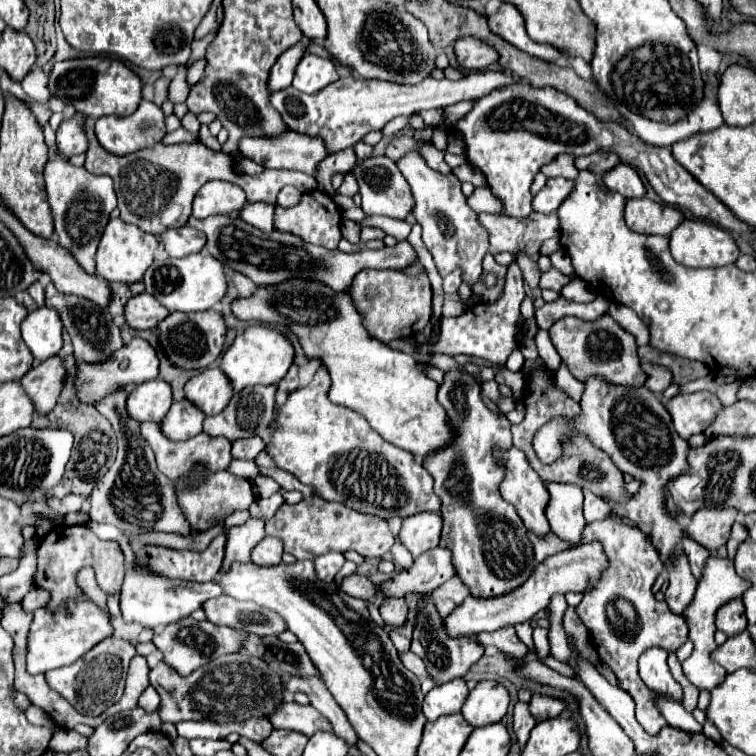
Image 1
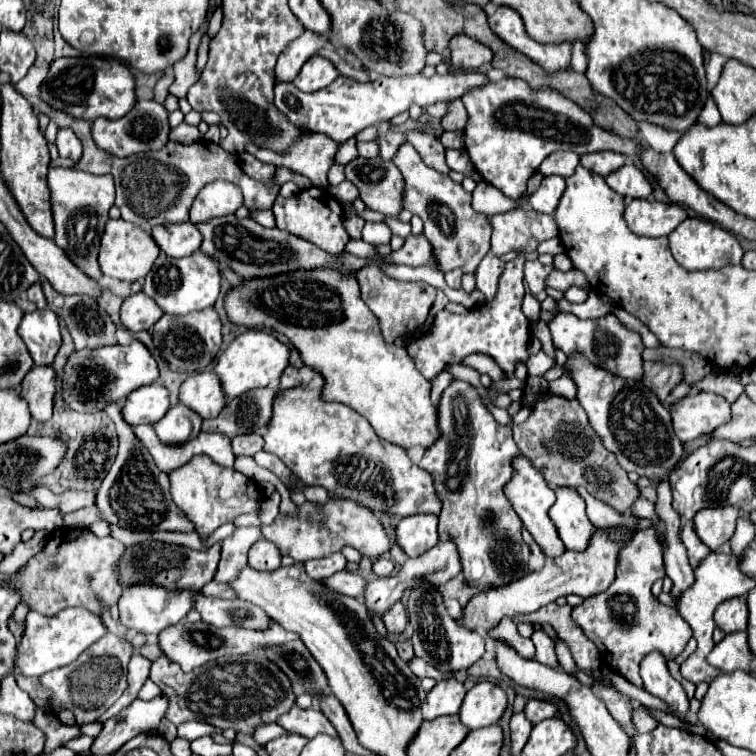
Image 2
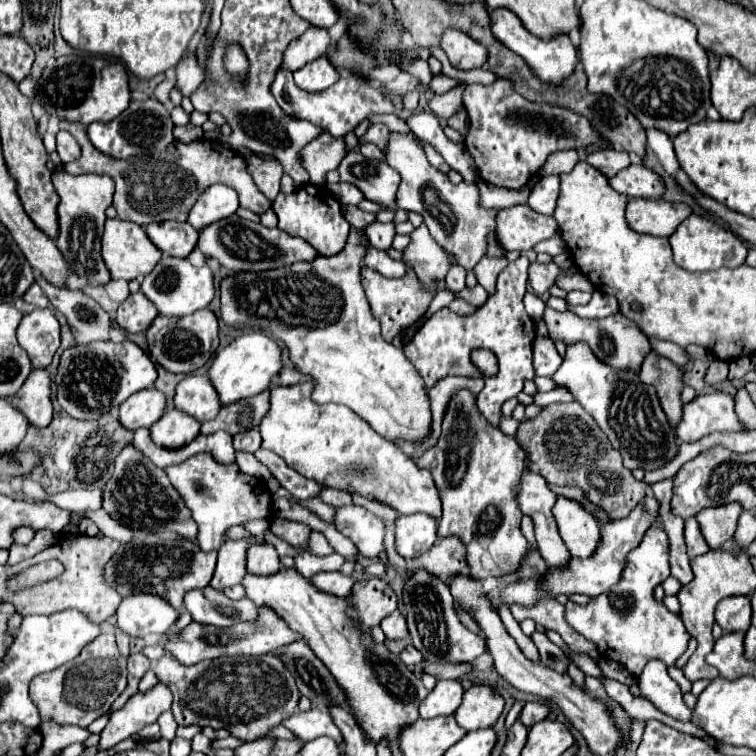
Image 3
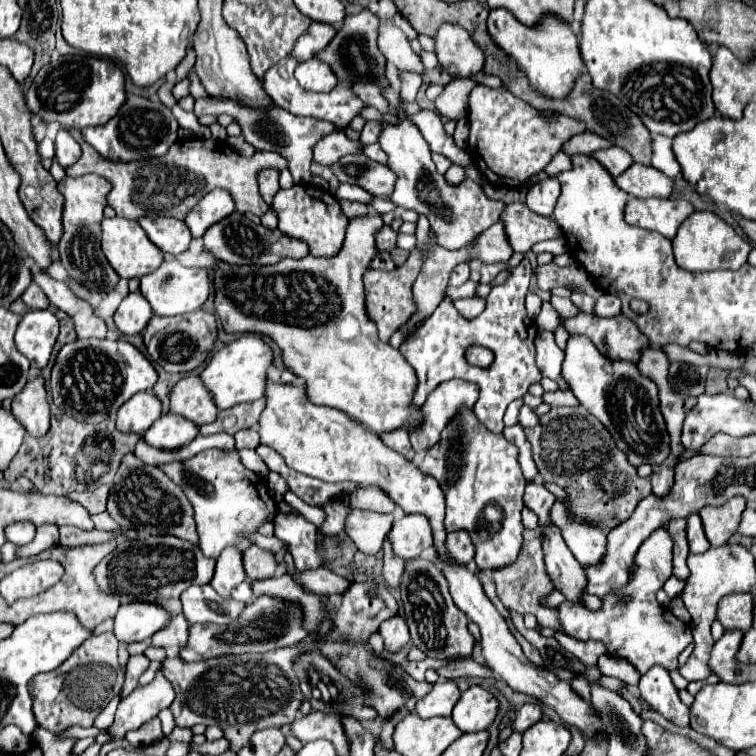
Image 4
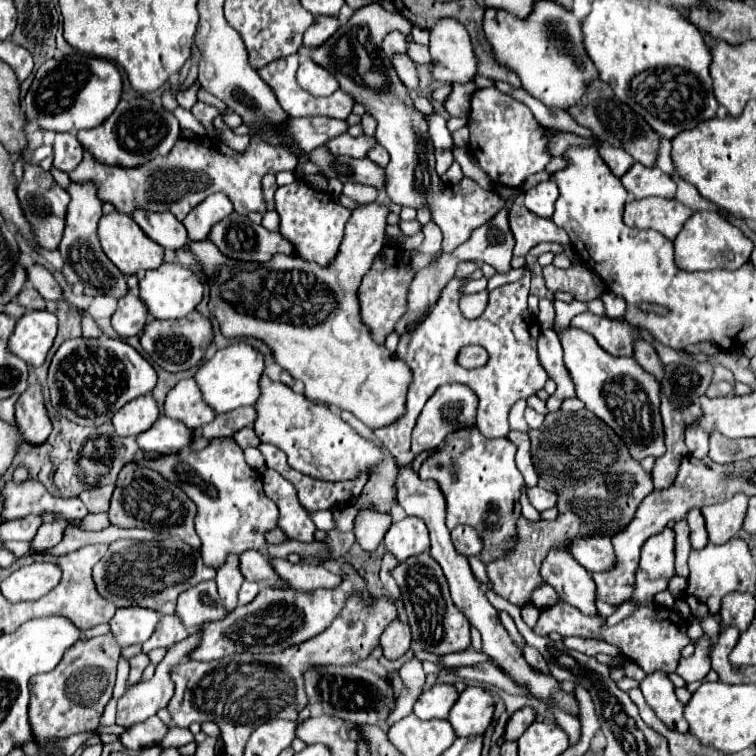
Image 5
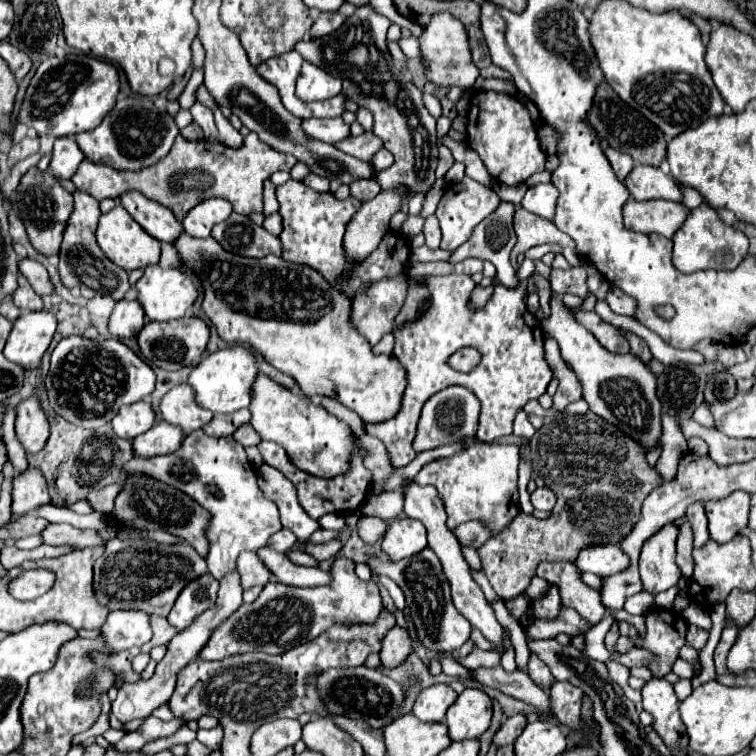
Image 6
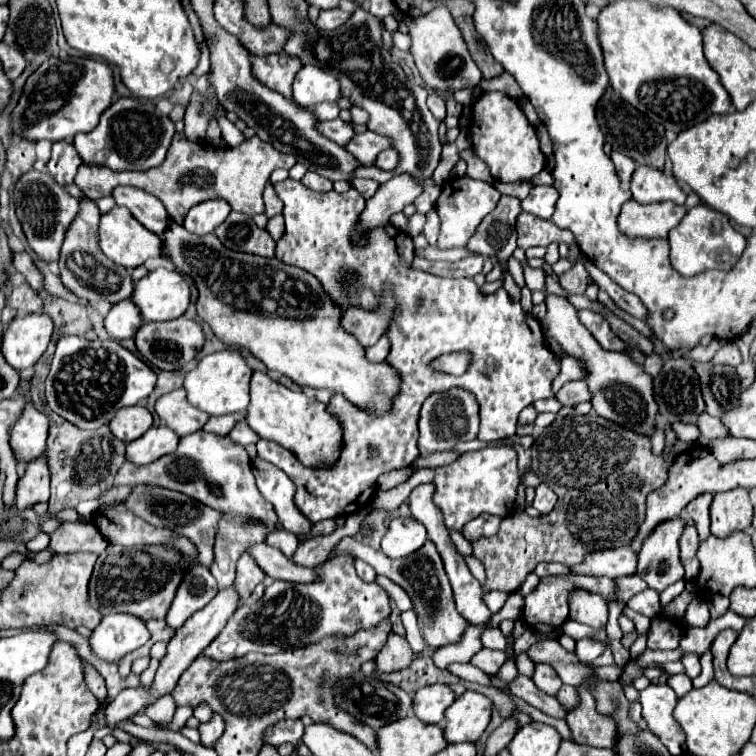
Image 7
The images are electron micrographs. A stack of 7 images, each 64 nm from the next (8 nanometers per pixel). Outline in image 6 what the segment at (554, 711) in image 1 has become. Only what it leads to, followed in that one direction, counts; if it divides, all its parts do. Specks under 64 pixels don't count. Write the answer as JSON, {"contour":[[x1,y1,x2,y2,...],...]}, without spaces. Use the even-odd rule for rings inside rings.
{"contour":[[524,714,510,716,510,718,500,726,500,730,494,734,492,744,494,744,496,748,512,744,512,742,516,740,516,736,520,736,520,732,524,730,524,726,526,726,526,718,524,718]]}

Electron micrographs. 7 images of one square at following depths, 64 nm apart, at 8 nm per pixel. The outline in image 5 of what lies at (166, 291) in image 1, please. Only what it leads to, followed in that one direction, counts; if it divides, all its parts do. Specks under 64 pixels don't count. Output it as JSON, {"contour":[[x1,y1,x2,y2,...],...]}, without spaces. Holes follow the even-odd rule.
{"contour":[[162,264,154,270,146,270,146,274,140,278,140,298,146,304,148,312,156,320,170,320,170,318,184,318,188,312,196,308,196,304,202,300,204,286,200,278,178,264]]}

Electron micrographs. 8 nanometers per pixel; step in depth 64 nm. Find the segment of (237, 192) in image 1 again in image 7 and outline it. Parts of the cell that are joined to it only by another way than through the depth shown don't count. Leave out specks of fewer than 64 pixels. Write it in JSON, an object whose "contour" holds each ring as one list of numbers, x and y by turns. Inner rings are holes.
{"contour":[[206,200,190,208,184,218,184,228,192,234,210,234,220,226,230,214,230,204,226,200]]}

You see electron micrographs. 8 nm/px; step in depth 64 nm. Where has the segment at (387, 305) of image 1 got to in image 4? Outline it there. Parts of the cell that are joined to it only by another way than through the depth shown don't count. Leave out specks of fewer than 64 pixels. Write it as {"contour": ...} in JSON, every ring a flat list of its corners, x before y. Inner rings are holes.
{"contour":[[412,250,410,258,396,270,386,272,386,270,368,270,364,274,364,294,366,294,366,314,368,318,376,324,378,336,382,342,388,342,388,338,412,316,416,306,412,304,412,282,416,280,426,254,420,250]]}

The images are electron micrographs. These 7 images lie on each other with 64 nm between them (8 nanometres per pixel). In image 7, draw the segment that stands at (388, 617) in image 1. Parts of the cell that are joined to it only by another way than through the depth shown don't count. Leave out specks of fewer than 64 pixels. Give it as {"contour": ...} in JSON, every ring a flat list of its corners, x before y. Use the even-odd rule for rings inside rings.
{"contour":[[390,634,388,642,376,656,376,674,390,674,396,670,404,670,412,664,412,650,406,638]]}

